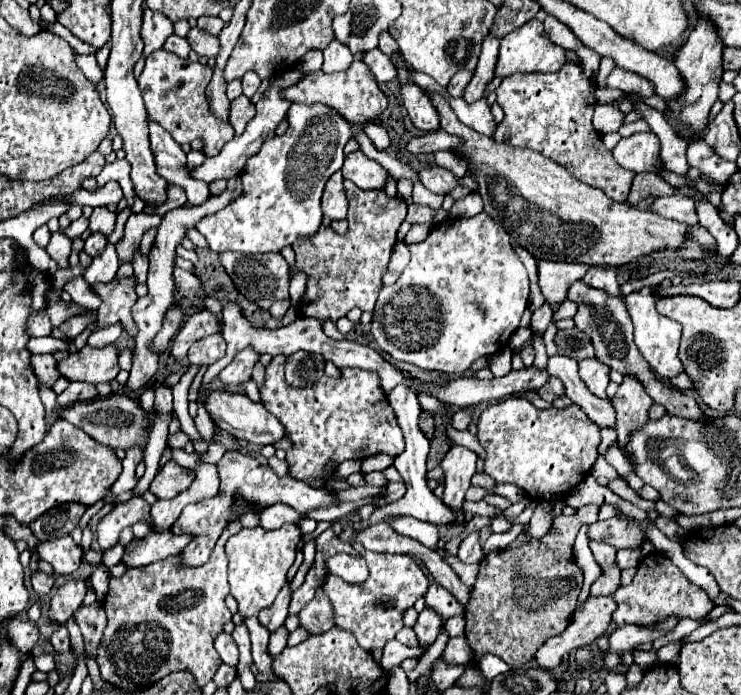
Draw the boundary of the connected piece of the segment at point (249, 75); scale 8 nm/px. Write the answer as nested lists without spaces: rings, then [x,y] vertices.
[[[246,72],[246,74],[242,76],[242,88],[244,88],[244,94],[246,94],[248,98],[252,98],[252,96],[256,94],[260,82],[262,82],[262,80],[256,76],[256,72]]]

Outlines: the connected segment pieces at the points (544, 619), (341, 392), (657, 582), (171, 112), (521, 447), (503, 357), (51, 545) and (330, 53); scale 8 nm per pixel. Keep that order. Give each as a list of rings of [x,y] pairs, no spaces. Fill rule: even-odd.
[[[558,516],[554,520],[554,532],[548,532],[540,540],[530,540],[520,548],[496,550],[484,556],[480,562],[480,572],[476,578],[476,588],[472,588],[470,600],[464,608],[466,616],[466,638],[474,650],[474,660],[484,652],[492,652],[502,658],[508,666],[526,664],[534,658],[534,652],[550,638],[558,636],[570,622],[570,616],[576,608],[576,598],[582,586],[582,570],[574,562],[574,538],[580,530],[580,524],[572,516]]]
[[[274,356],[266,366],[266,384],[260,394],[262,404],[282,422],[286,436],[294,442],[294,448],[286,452],[290,476],[314,488],[322,486],[322,476],[328,476],[324,468],[328,460],[340,464],[350,458],[362,460],[378,452],[398,456],[404,448],[402,430],[374,372],[344,368],[342,378],[322,376],[312,388],[300,390],[290,388],[284,380],[284,356]]]
[[[652,552],[644,556],[638,564],[636,576],[628,586],[620,586],[614,592],[616,612],[612,616],[616,626],[626,624],[654,624],[668,616],[680,616],[680,618],[704,618],[714,606],[708,598],[708,594],[694,586],[680,568],[662,552]]]
[[[156,50],[146,58],[144,72],[138,78],[138,86],[142,90],[148,118],[152,122],[158,122],[162,128],[166,128],[178,144],[186,144],[192,142],[194,138],[202,138],[204,140],[202,152],[206,156],[216,156],[220,148],[234,138],[234,128],[230,128],[230,124],[216,120],[208,110],[204,90],[210,78],[212,78],[210,66],[202,66],[200,62],[180,58],[166,50]]]
[[[510,396],[482,412],[478,422],[478,440],[488,452],[484,460],[484,472],[488,476],[492,476],[496,482],[510,482],[520,486],[524,492],[528,492],[530,498],[554,500],[566,496],[574,486],[578,486],[588,474],[588,470],[594,466],[600,446],[600,428],[588,420],[588,416],[582,412],[582,408],[578,408],[578,404],[540,410],[526,398]]]
[[[504,348],[502,352],[494,354],[494,358],[492,358],[492,364],[490,364],[490,370],[492,370],[492,374],[494,374],[494,376],[504,376],[504,374],[508,374],[508,372],[512,370],[512,364],[510,364],[510,360],[512,360],[510,348]]]
[[[70,536],[38,544],[38,554],[54,566],[56,574],[72,574],[82,562],[82,548]]]
[[[334,38],[328,44],[328,48],[324,48],[324,64],[322,64],[322,70],[324,72],[340,72],[340,70],[348,68],[352,60],[354,60],[354,56],[346,48],[346,44],[342,46],[342,42]]]

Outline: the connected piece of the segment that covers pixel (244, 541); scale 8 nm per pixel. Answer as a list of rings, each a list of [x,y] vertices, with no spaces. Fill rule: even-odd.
[[[284,524],[276,530],[242,528],[238,534],[230,536],[226,542],[228,556],[228,582],[230,594],[238,600],[238,612],[248,616],[258,616],[262,608],[268,608],[274,602],[274,596],[280,592],[286,582],[286,574],[296,558],[296,546],[302,540],[302,532],[296,524]]]

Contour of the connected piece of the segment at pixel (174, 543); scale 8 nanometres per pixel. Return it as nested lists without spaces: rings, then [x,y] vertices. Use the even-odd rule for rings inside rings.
[[[162,530],[162,532],[150,532],[142,540],[132,540],[126,546],[126,554],[122,558],[124,564],[128,566],[146,566],[158,560],[164,560],[168,556],[180,554],[186,544],[190,544],[194,536],[190,534],[174,534],[172,530]]]

